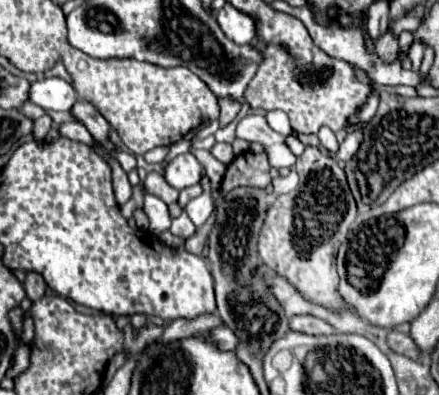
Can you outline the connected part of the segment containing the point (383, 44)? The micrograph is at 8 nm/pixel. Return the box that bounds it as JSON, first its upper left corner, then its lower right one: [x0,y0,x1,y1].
[376,26,398,62]

